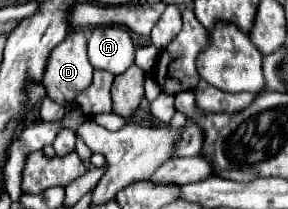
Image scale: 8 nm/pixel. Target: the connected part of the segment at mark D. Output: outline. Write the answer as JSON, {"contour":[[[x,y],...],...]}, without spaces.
{"contour":[[[82,29],[68,31],[68,37],[48,57],[42,81],[46,95],[62,105],[72,103],[76,93],[90,85],[92,71],[94,67],[86,57],[86,33]]]}

